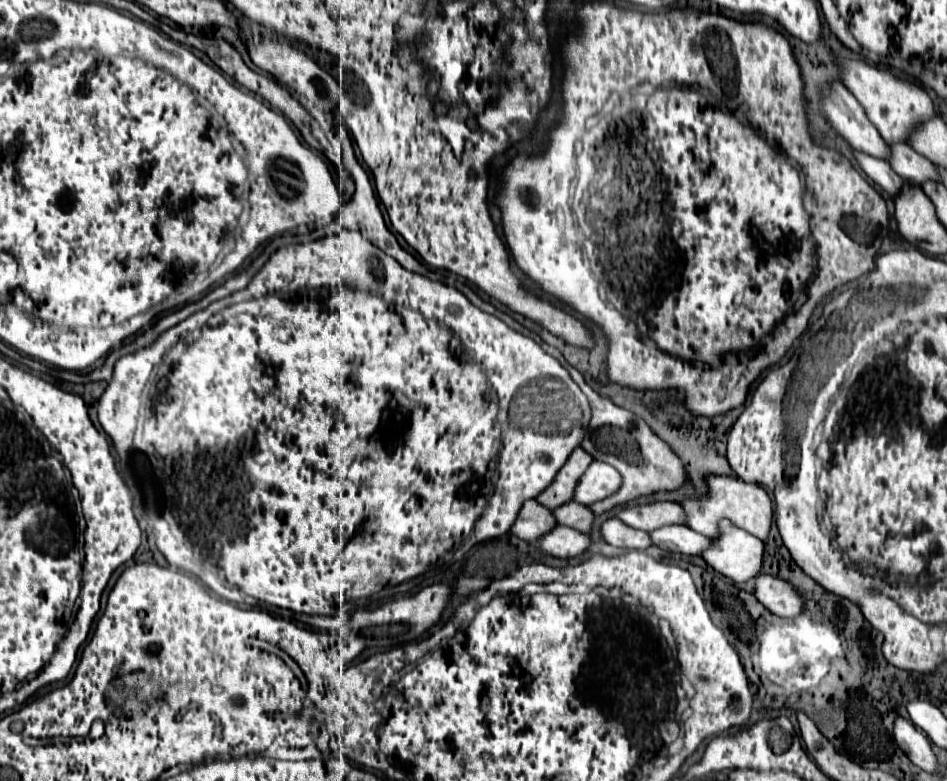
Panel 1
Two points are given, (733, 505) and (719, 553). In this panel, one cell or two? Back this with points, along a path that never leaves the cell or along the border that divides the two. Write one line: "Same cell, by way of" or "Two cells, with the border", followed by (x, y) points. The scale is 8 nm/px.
Two cells, with the border (712, 538), (720, 537), (720, 522), (722, 520), (729, 520), (731, 525), (744, 529), (747, 533), (751, 533), (751, 535), (764, 542)

